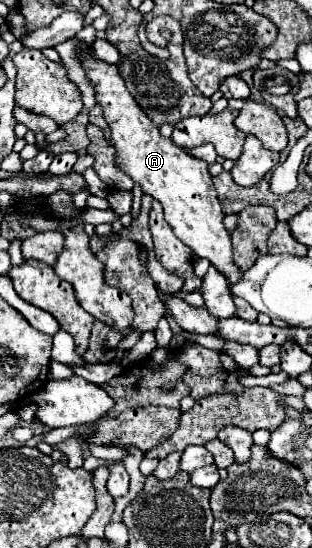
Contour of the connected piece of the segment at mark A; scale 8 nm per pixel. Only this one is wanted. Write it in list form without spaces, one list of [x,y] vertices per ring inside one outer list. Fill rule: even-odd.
[[[87,50],[83,68],[95,88],[95,98],[101,104],[105,120],[111,128],[119,168],[123,168],[135,182],[139,182],[145,194],[161,202],[167,224],[173,228],[175,236],[193,250],[197,258],[207,258],[223,276],[227,276],[229,284],[237,284],[243,274],[233,262],[231,234],[223,226],[223,212],[213,188],[209,164],[189,156],[183,148],[175,146],[173,140],[161,138],[159,128],[151,124],[147,116],[143,116],[143,110],[127,92],[123,78],[113,64],[97,60],[93,52]]]

